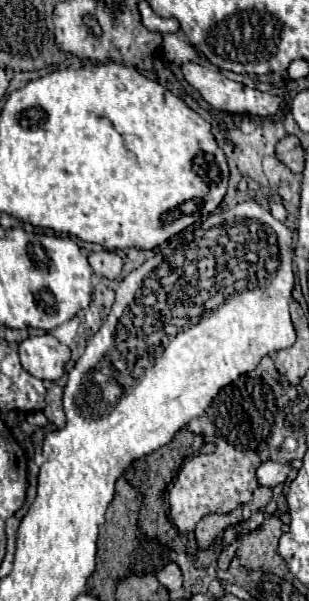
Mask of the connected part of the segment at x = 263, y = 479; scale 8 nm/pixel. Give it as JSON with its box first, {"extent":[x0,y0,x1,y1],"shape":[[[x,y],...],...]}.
{"extent":[257,462,289,488],"shape":[[[263,462],[257,468],[257,482],[267,488],[275,488],[277,484],[283,484],[289,474],[289,464],[279,464],[279,462]]]}

